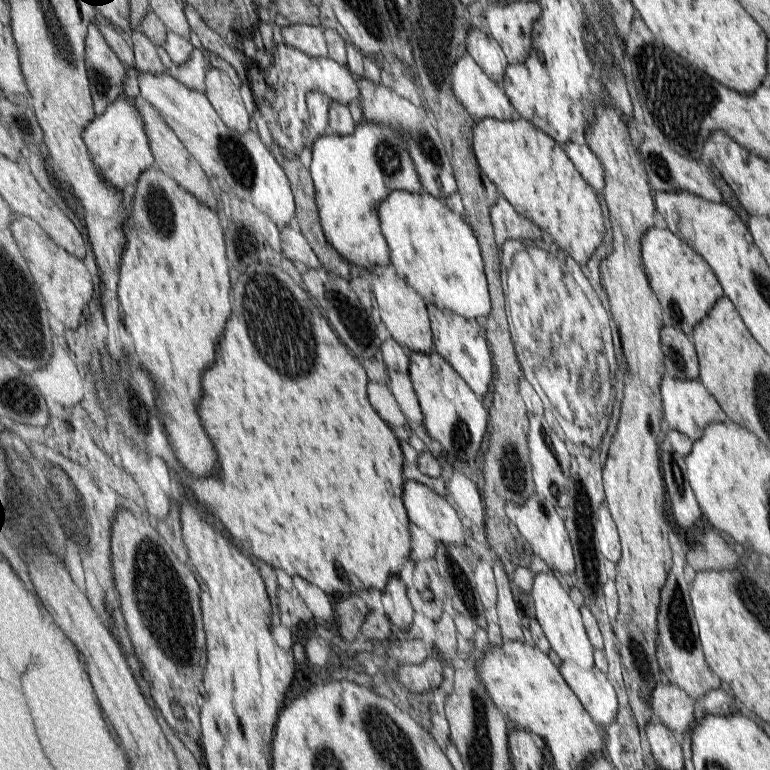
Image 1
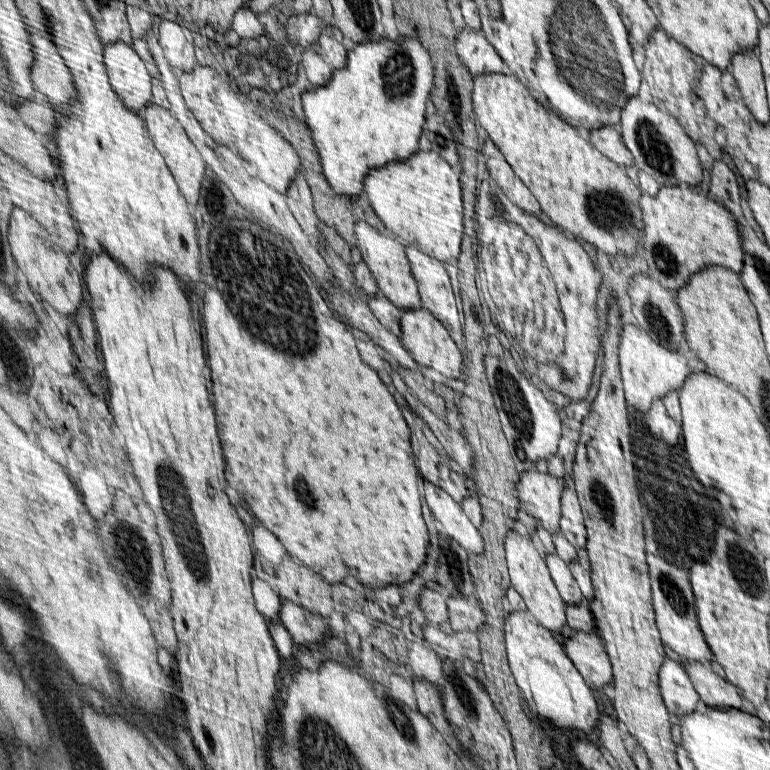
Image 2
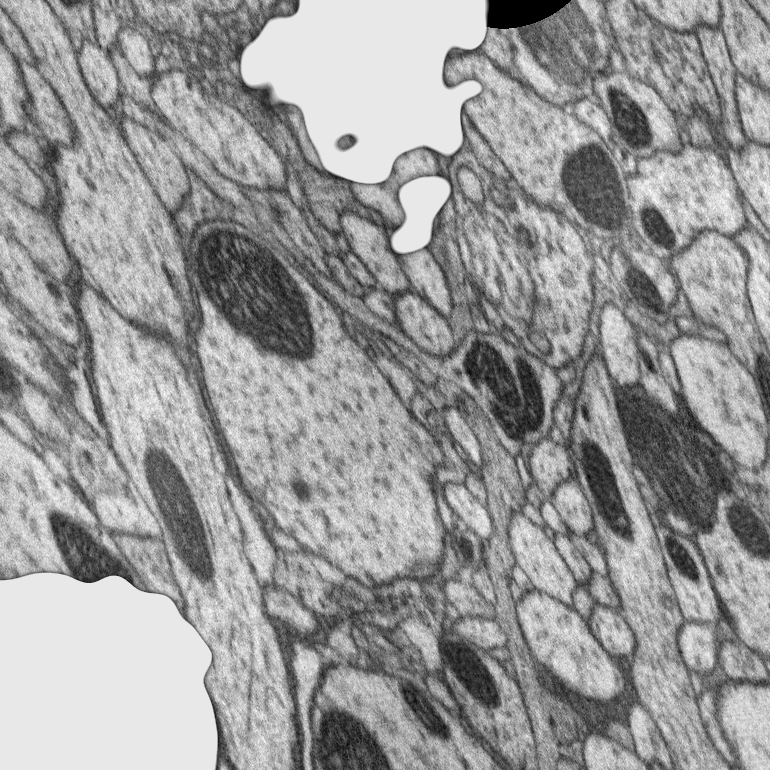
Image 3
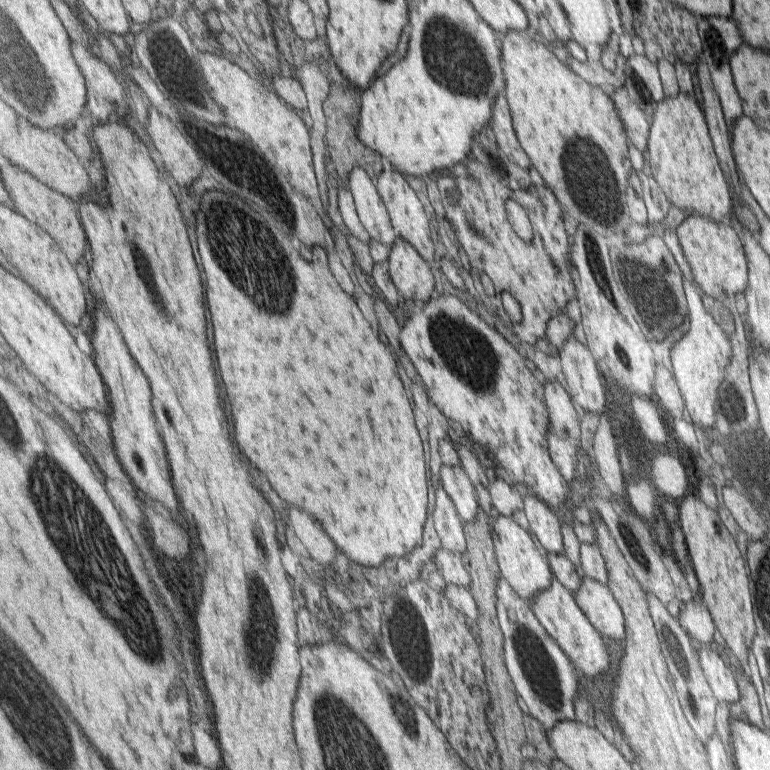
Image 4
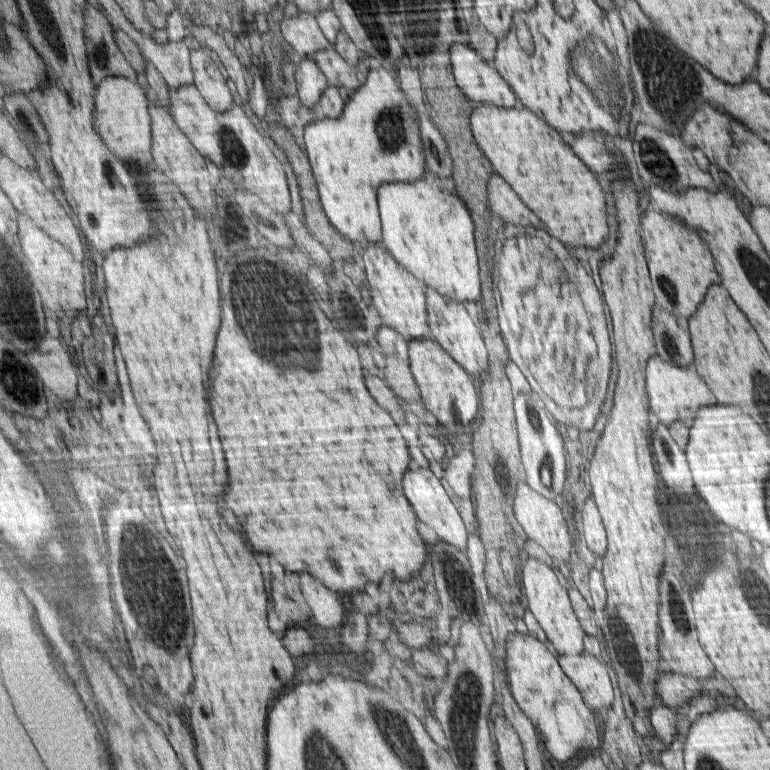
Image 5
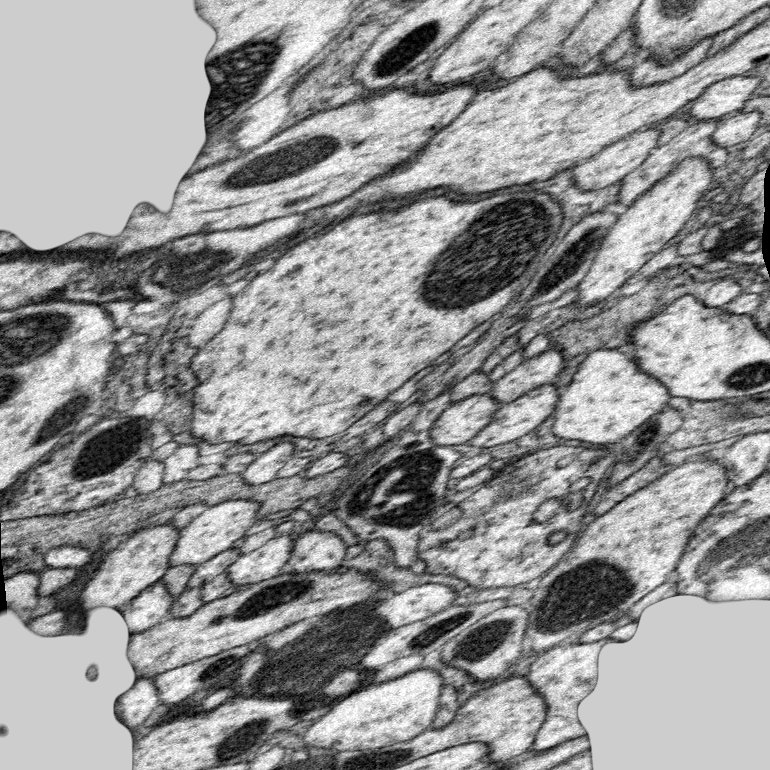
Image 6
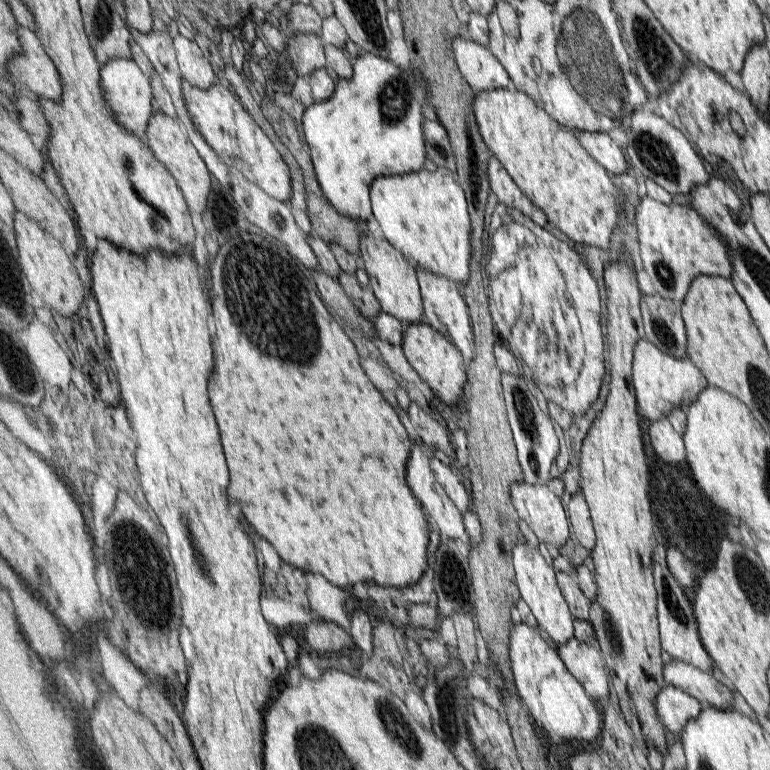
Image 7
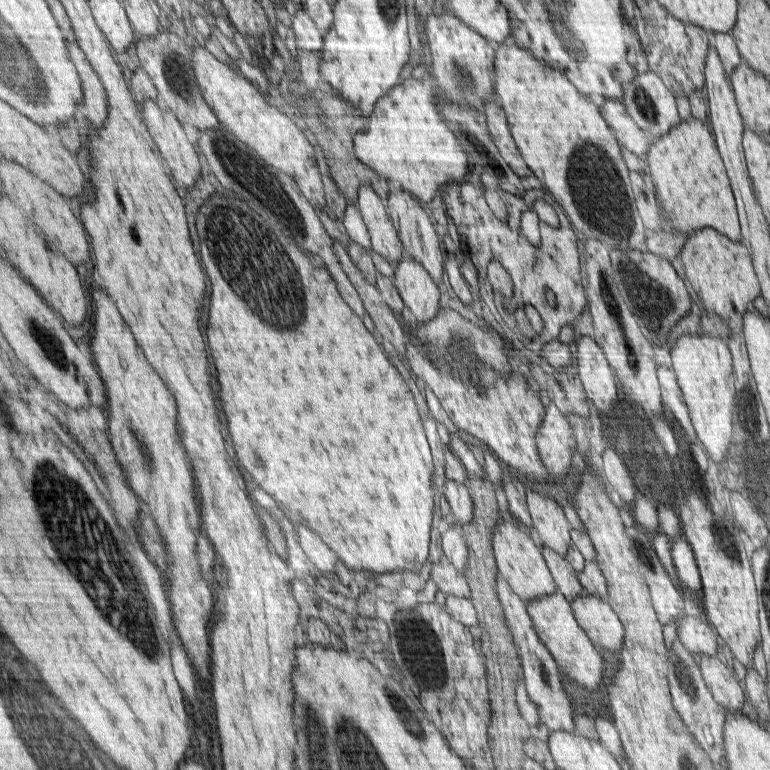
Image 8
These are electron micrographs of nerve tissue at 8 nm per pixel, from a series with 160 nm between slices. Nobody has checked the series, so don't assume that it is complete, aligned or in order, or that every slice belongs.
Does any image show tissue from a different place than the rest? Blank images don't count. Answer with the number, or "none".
none

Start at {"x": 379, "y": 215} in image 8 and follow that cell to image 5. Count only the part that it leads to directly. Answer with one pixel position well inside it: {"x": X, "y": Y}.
{"x": 402, "y": 301}

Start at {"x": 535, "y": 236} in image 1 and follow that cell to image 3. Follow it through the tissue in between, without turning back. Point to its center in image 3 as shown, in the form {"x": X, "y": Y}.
{"x": 485, "y": 153}

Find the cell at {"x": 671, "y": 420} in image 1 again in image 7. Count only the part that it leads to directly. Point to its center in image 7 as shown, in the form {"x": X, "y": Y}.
{"x": 661, "y": 383}

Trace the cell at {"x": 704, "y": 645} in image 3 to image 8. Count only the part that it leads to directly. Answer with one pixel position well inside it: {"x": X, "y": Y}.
{"x": 695, "y": 634}

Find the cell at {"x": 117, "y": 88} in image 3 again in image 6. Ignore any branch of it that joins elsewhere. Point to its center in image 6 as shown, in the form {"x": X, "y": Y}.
{"x": 725, "y": 98}

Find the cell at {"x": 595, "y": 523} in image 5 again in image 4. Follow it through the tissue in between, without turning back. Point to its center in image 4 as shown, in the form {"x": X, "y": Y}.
{"x": 544, "y": 522}

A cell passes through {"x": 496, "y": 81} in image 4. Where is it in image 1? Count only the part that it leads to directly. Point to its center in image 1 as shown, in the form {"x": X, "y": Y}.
{"x": 437, "y": 253}

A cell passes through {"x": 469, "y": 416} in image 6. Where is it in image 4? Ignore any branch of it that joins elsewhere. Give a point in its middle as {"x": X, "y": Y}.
{"x": 413, "y": 275}

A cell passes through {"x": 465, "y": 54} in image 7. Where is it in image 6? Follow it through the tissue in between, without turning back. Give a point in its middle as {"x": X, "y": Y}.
{"x": 743, "y": 464}

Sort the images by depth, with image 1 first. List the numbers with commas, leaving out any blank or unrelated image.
1, 5, 7, 2, 3, 6, 8, 4

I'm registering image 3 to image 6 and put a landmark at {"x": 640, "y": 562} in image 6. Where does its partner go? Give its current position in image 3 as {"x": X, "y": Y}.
{"x": 557, "y": 126}

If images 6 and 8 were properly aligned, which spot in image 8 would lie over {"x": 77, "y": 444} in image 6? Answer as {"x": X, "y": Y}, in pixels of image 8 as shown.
{"x": 427, "y": 696}

